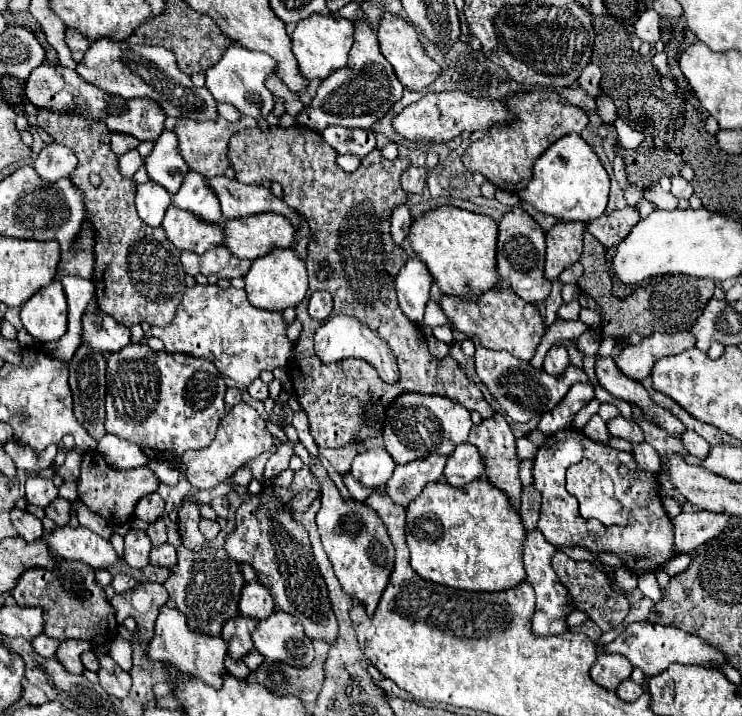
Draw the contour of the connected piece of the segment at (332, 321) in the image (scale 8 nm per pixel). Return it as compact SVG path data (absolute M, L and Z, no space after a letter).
M337 314L337 316L331 316L325 324L321 324L319 330L315 332L315 350L323 362L337 362L337 360L351 358L351 356L363 358L377 366L377 370L385 382L389 382L389 384L399 382L399 368L397 368L393 352L389 350L389 344L383 338L379 338L369 326L365 326L361 320L357 320L353 316Z

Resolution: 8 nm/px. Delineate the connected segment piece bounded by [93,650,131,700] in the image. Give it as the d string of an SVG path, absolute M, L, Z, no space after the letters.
M93 650L95 656L99 656L99 684L105 688L107 694L115 696L115 698L125 698L131 690L131 676L127 672L123 672L115 662L113 658L109 658L109 654L101 654L97 650Z

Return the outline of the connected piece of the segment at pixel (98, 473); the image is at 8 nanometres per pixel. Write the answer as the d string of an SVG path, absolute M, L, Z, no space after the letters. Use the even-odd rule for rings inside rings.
M91 450L85 452L83 460L81 460L81 476L77 480L77 492L79 492L79 500L95 514L99 514L101 518L107 520L109 526L117 526L121 522L131 520L135 504L139 502L139 498L147 496L149 492L155 492L159 486L159 478L155 476L155 472L147 466L141 468L133 468L133 470L115 470L111 468L105 458Z

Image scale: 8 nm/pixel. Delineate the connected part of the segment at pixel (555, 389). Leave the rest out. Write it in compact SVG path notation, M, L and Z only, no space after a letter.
M481 346L475 352L475 368L477 368L477 376L481 378L481 382L491 390L491 394L503 406L507 416L517 424L529 422L531 418L537 418L545 414L547 410L555 408L575 382L589 380L587 374L573 364L569 364L565 374L557 378L557 376L545 374L543 370L531 370L529 362L513 358L509 352L493 352Z

